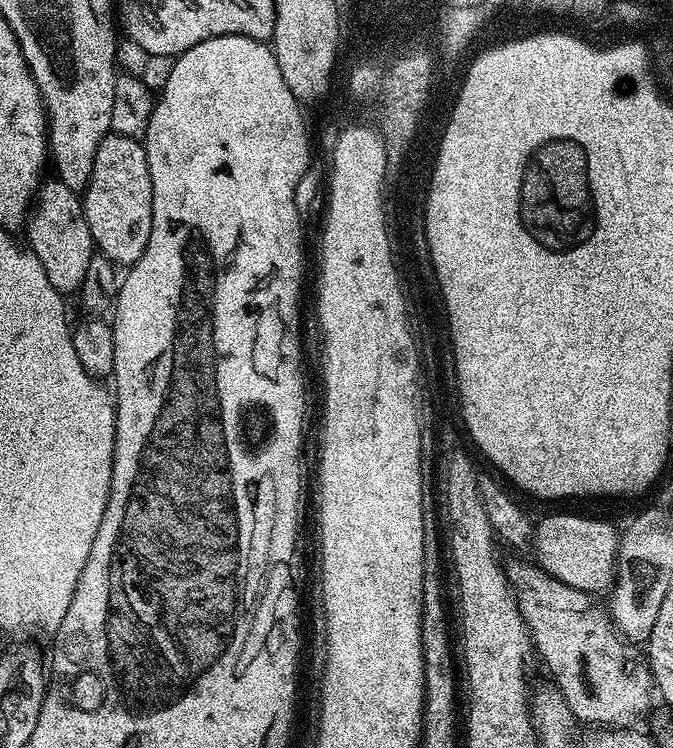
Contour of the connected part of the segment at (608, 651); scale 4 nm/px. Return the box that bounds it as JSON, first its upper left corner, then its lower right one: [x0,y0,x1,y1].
[506,562,657,729]

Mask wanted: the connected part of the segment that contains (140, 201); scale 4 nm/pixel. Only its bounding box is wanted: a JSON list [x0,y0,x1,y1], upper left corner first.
[82,136,154,266]

